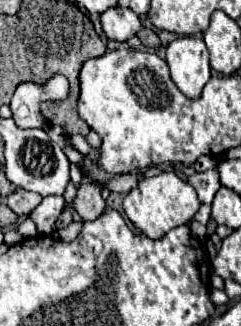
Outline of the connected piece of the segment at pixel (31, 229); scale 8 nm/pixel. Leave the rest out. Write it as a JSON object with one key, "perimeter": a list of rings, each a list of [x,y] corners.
{"perimeter":[[[29,217],[18,226],[17,231],[23,239],[33,238],[38,235],[36,225]]]}

